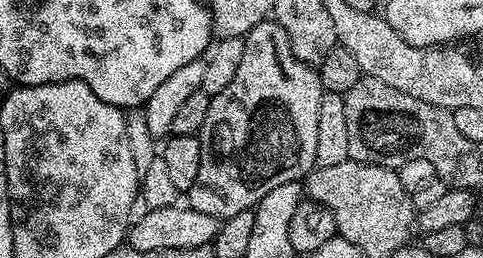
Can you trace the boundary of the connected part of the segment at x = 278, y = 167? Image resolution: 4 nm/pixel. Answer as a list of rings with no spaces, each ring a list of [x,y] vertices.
[[[272,19],[260,21],[258,25],[251,27],[251,31],[245,34],[243,40],[243,55],[239,59],[239,67],[235,71],[234,78],[231,79],[227,87],[209,98],[207,119],[203,119],[203,127],[199,134],[201,138],[199,175],[195,175],[195,183],[187,191],[189,208],[195,211],[203,211],[203,215],[211,215],[218,219],[239,215],[239,211],[253,209],[263,199],[263,195],[267,195],[267,191],[275,191],[275,187],[279,187],[283,183],[301,181],[317,165],[317,160],[315,159],[315,134],[319,128],[319,99],[323,92],[318,70],[314,66],[303,63],[295,55],[295,51],[291,51],[291,39],[287,39],[287,31],[283,31],[283,27],[279,27],[277,21]]]

